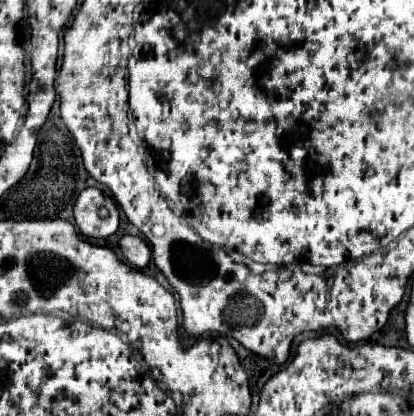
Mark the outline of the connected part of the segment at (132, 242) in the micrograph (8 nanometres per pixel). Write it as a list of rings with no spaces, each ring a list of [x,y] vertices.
[[[128,234],[120,238],[120,250],[124,252],[126,262],[128,262],[130,266],[138,268],[138,270],[146,268],[148,262],[150,262],[150,256],[152,256],[150,246],[148,246],[142,238],[138,238],[138,236],[128,236]]]

